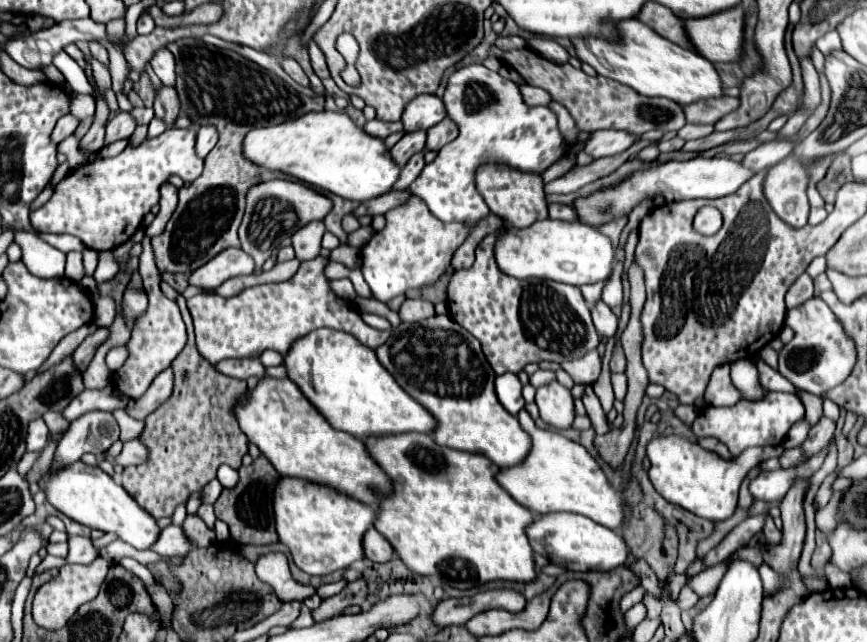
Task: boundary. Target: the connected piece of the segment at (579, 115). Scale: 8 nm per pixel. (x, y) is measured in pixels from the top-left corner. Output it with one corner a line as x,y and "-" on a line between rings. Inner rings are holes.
492,47
492,55
496,55
500,61
508,63
512,69
516,69
528,85
536,85
546,89
554,101
562,103
570,115
574,117
576,125
580,131
598,131
598,129
622,129
634,135
642,135
650,129
660,129
664,133
668,131
678,131
686,125
686,115
682,105
670,101
670,99
660,99
660,97
644,97
636,93
634,89
620,85
614,79
608,77
590,77
582,69
574,69
570,63
558,65
534,51
526,49
516,49
502,53
500,49

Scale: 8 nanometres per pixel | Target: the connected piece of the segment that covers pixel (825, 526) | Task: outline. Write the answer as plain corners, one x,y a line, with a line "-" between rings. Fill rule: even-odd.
843,491
834,492
828,505
820,511
817,511
815,515
816,526
824,534
833,531
837,525
836,515
842,495
844,495

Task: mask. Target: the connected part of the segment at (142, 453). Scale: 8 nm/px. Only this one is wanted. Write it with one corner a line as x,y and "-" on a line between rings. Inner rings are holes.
132,439
124,443
122,453
116,457
116,463
120,463
122,467
128,465
142,465
148,461
148,447
140,441
140,439

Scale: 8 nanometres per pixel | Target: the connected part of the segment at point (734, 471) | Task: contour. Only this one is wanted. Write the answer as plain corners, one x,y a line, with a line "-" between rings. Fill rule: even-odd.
666,435
654,437
648,443
648,459
652,463
648,477
654,489
670,503
692,511
710,521
724,521
734,515
738,503
738,489
748,471
758,465
760,461
770,458
779,458
784,451
782,445
767,447
751,447
745,450
740,457
726,461
720,455
706,451
698,443
688,441
682,435

